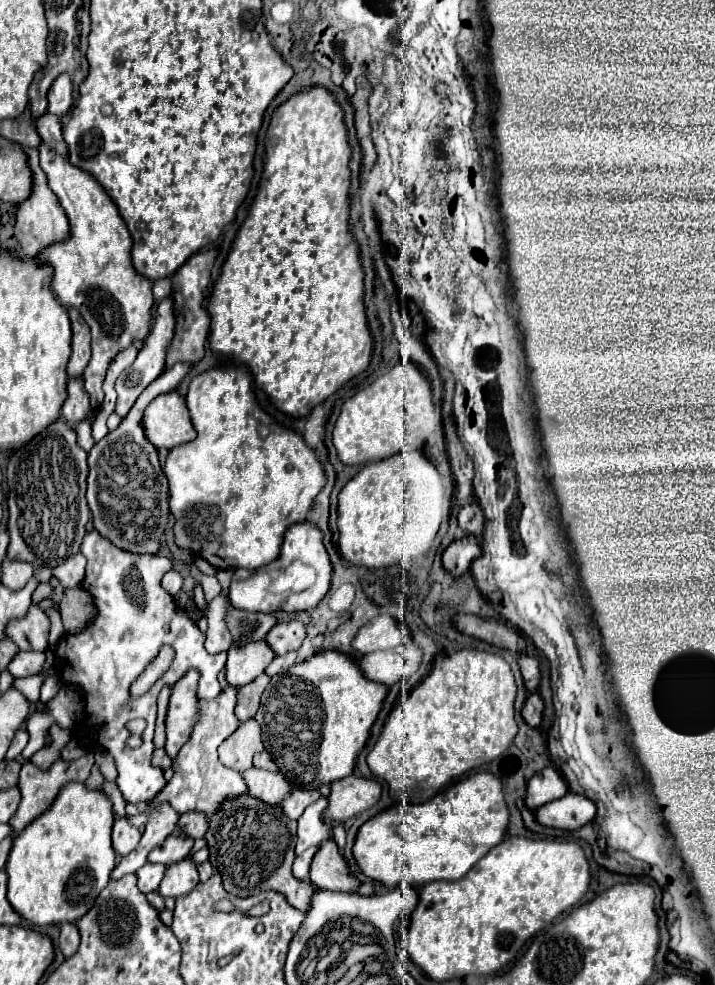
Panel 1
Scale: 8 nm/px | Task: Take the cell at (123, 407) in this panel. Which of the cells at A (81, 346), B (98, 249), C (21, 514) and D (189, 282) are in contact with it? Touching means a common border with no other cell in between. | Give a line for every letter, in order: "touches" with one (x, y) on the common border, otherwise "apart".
A: apart
B: touches (149, 330)
C: apart
D: touches (173, 332)

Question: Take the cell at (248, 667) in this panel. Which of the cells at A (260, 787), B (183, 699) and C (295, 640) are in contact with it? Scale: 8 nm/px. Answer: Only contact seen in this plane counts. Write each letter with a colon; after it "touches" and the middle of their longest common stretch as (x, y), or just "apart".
A: apart
B: apart
C: touches (270, 647)

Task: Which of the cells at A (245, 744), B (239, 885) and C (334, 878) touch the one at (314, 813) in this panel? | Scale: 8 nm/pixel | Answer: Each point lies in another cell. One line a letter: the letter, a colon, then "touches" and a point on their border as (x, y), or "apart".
A: apart
B: touches (295, 838)
C: touches (324, 841)

